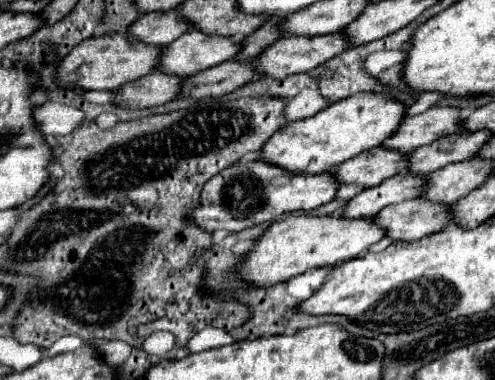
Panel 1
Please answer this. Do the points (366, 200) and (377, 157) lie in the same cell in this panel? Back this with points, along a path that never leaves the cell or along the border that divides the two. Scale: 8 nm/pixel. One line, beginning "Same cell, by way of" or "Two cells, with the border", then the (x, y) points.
Two cells, with the border (367, 187), (378, 186), (384, 180), (406, 170)

